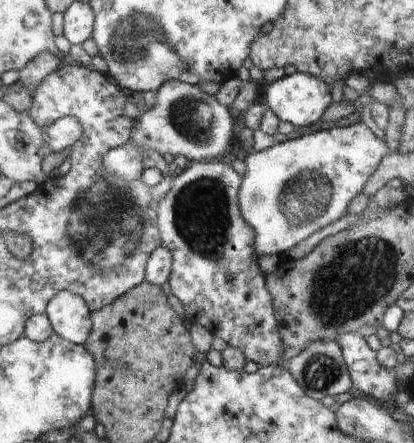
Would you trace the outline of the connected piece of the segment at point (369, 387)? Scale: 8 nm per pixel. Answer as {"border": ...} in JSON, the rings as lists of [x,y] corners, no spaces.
{"border":[[[343,332],[337,336],[345,367],[349,371],[352,385],[367,396],[382,404],[391,401],[395,406],[397,376],[393,368],[381,368],[377,354],[365,342],[365,337]]]}

